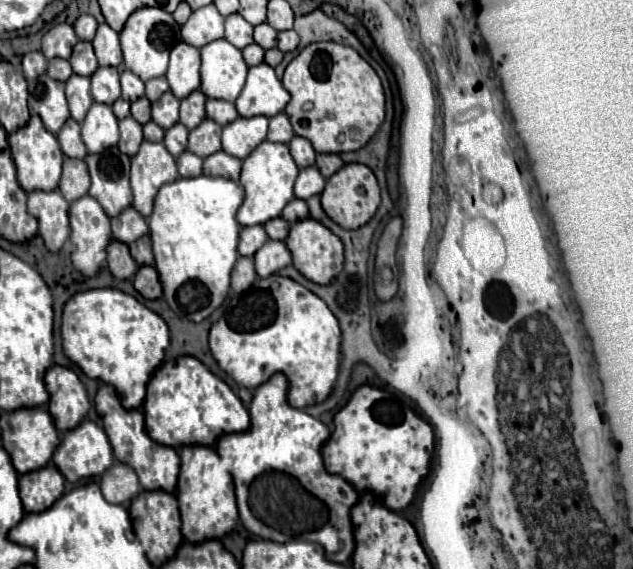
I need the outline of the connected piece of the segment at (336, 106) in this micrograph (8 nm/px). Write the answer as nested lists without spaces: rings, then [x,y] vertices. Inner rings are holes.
[[[314,42],[284,70],[282,86],[290,92],[286,114],[294,132],[308,138],[316,152],[342,154],[362,148],[384,120],[384,90],[372,66],[350,46]]]

